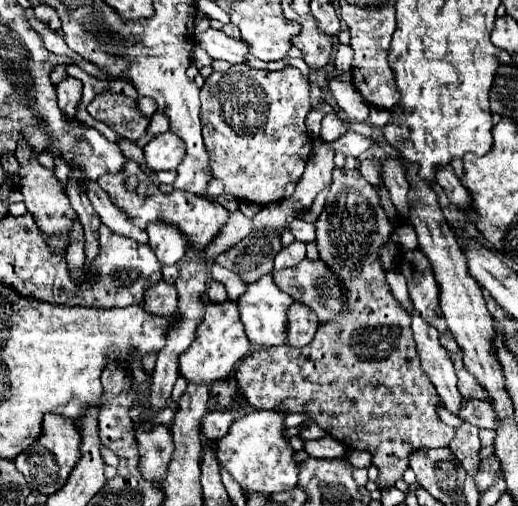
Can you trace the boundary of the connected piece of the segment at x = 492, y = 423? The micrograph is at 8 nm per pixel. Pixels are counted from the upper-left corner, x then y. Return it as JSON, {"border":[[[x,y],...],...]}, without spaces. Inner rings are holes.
{"border":[[[465,400],[465,410],[461,410],[461,414],[465,414],[465,420],[473,422],[473,426],[477,428],[497,428],[499,426],[499,416],[489,402]]]}

